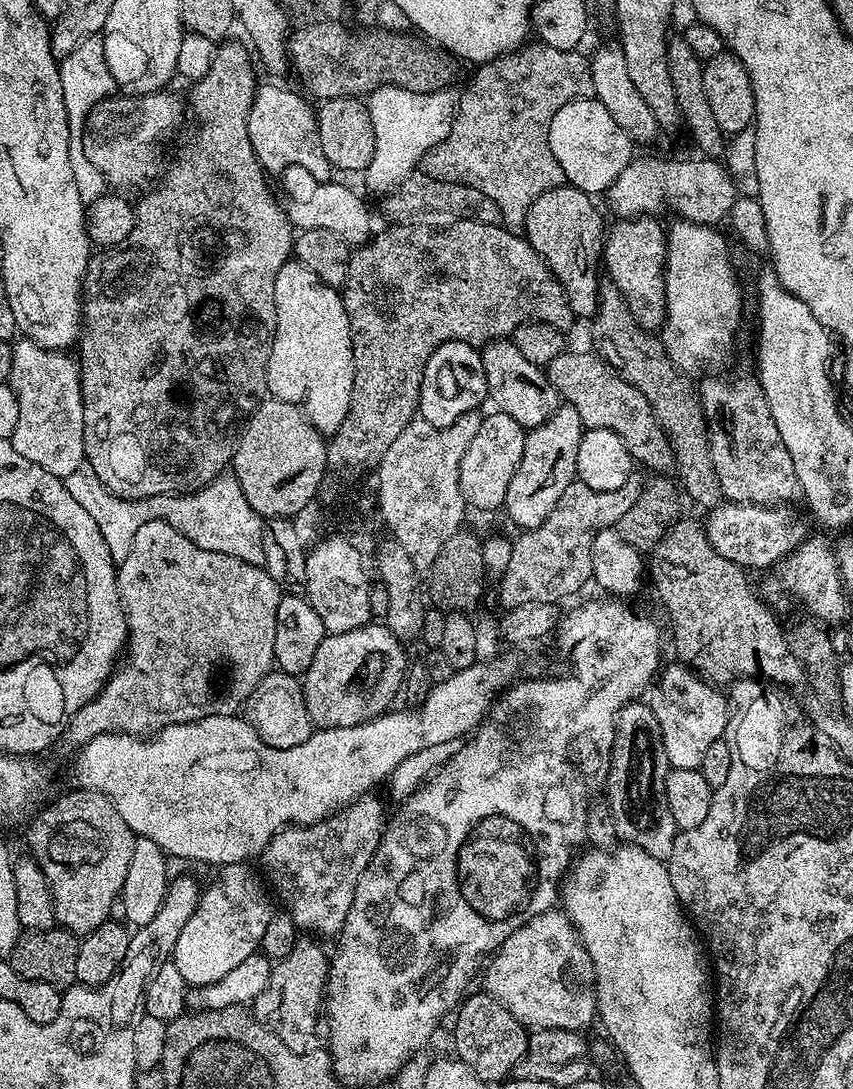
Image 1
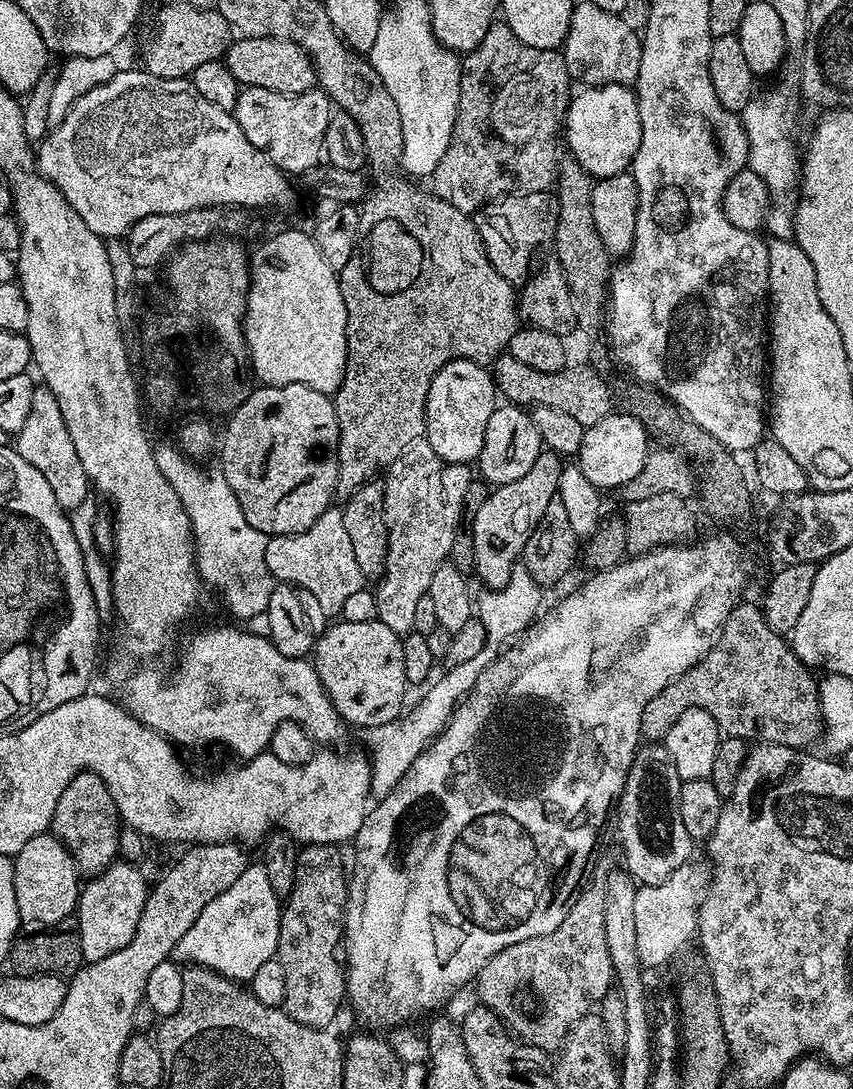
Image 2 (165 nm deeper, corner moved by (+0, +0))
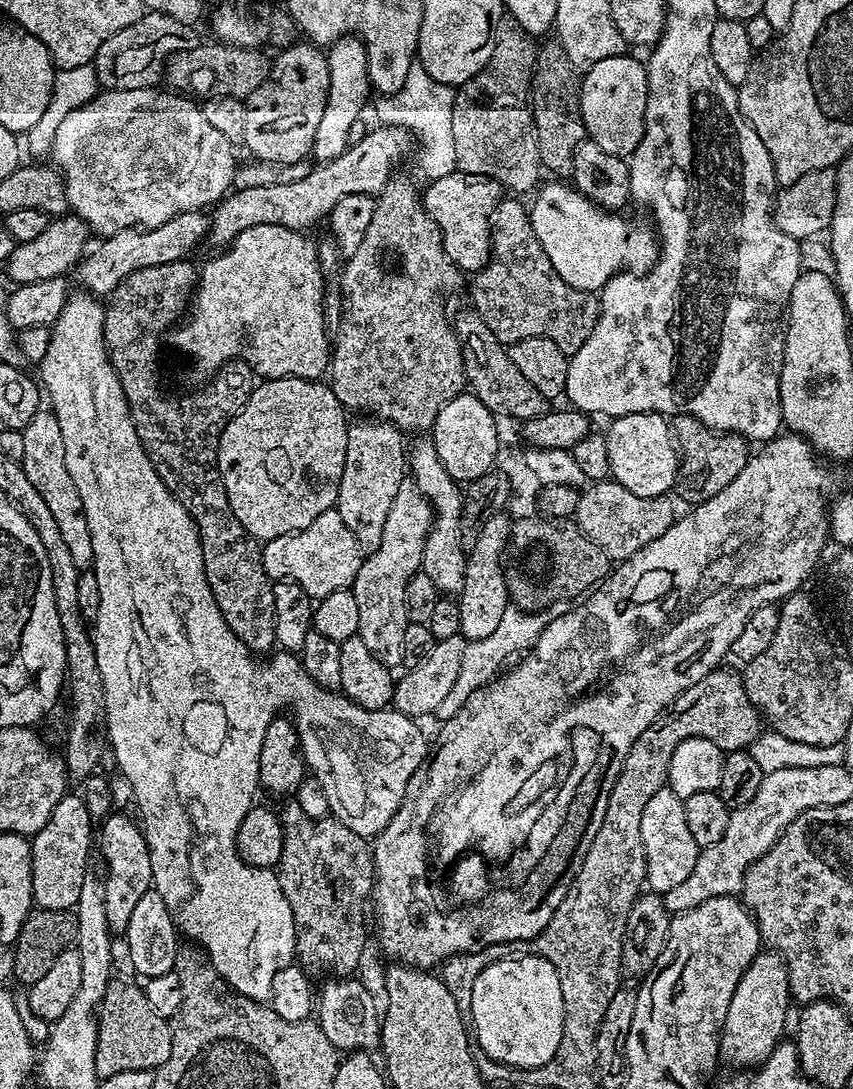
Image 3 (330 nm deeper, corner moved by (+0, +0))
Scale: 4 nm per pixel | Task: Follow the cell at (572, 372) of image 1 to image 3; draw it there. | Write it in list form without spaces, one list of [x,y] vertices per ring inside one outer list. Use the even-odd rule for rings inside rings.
[[[467,310],[454,316],[456,337],[460,343],[460,353],[464,363],[464,379],[473,396],[477,396],[497,417],[509,416],[512,420],[523,422],[544,416],[550,411],[550,402],[537,388],[523,376],[522,370],[510,362],[508,350],[482,322],[475,310]]]

